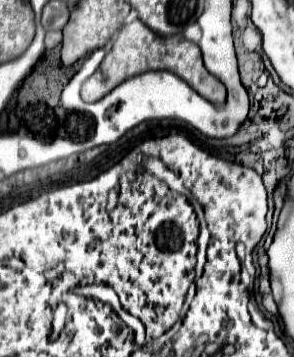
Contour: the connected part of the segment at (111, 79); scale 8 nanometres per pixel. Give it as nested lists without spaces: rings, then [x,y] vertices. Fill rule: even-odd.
[[[138,17],[125,24],[125,27],[119,31],[117,39],[113,41],[111,51],[105,55],[103,63],[99,65],[99,69],[83,83],[83,87],[81,87],[83,101],[93,103],[93,101],[101,99],[103,95],[107,95],[111,89],[115,89],[125,79],[133,77],[133,75],[139,75],[143,71],[165,69],[165,71],[175,73],[183,81],[187,81],[187,85],[191,85],[207,101],[211,101],[215,105],[223,105],[225,103],[225,87],[223,87],[223,83],[217,77],[213,77],[205,69],[205,65],[201,61],[201,49],[195,43],[187,41],[183,35],[161,37],[161,35],[153,33],[145,23],[141,23],[141,20],[139,20]]]

